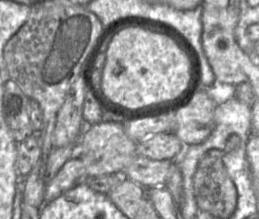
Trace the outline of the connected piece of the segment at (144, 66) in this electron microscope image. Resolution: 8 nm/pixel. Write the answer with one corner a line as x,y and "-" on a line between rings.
140,27
118,31
99,56
103,70
100,88
111,100
137,108
153,105
182,94
192,76
192,61
187,51
169,36

